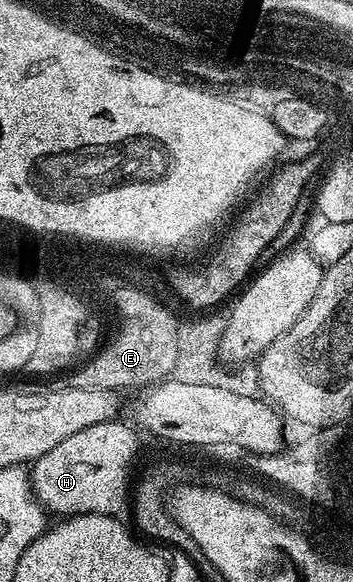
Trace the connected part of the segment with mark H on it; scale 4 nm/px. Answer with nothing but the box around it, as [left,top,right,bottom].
[30,418,140,518]

